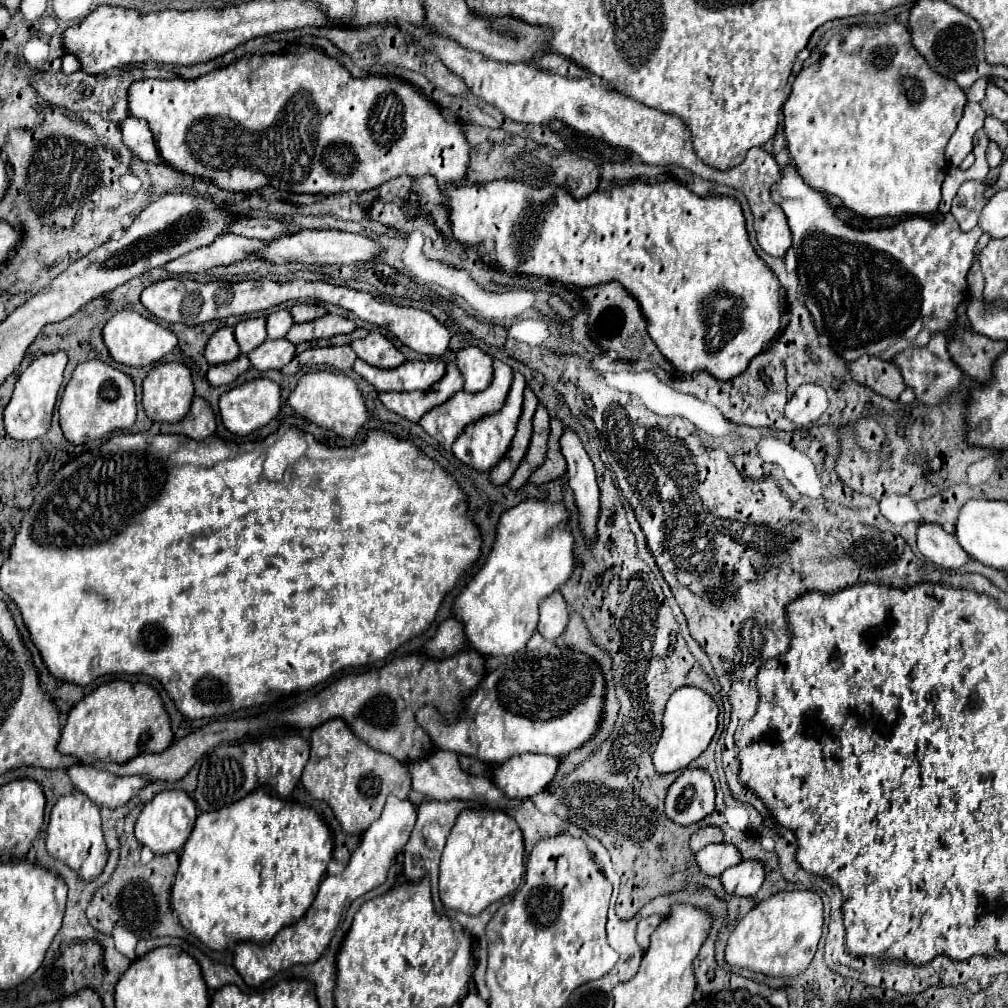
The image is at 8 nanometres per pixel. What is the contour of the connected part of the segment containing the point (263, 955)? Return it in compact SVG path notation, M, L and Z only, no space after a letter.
M391 797L391 801L387 801L379 821L375 821L375 825L371 825L371 829L367 829L367 833L361 835L361 843L353 851L345 869L339 875L333 875L333 877L327 875L321 881L319 893L317 893L313 905L295 925L281 929L269 945L263 945L263 947L255 945L255 943L239 943L237 945L233 965L239 971L239 975L245 979L247 985L257 987L263 981L271 979L275 973L285 971L285 969L299 965L299 963L303 963L303 965L315 963L325 953L325 949L327 949L343 913L347 911L349 903L353 899L357 899L359 895L385 883L391 861L395 859L397 851L405 847L409 833L413 831L415 813L417 813L417 807L413 807L411 801L395 801L395 797Z

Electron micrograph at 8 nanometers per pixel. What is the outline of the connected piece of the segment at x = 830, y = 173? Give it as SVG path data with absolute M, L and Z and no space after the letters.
M891 21L873 27L847 27L833 35L821 59L793 81L791 97L785 101L789 155L809 185L825 195L839 197L847 209L863 217L935 213L947 171L945 147L963 117L965 103L963 89L937 73L915 51L907 25Z

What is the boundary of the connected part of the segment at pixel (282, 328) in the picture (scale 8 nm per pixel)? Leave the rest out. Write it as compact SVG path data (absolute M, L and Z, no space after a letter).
M275 311L267 317L267 333L271 339L281 339L293 327L293 317L289 311Z

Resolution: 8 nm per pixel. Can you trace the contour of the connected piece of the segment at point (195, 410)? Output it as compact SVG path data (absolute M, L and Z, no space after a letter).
M195 397L191 411L187 413L187 417L181 421L185 425L185 433L195 441L203 441L205 437L213 435L217 429L217 421L215 421L215 413L211 409L211 405L203 399L203 397Z

